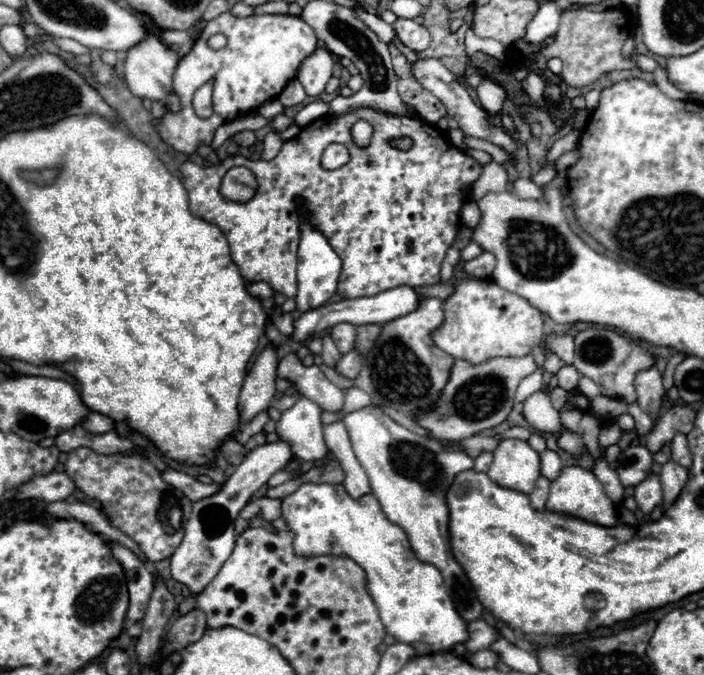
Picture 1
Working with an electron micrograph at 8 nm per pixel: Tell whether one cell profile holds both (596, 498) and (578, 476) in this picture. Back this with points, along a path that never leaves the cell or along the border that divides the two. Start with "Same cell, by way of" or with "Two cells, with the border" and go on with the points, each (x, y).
Same cell, by way of (595, 490)

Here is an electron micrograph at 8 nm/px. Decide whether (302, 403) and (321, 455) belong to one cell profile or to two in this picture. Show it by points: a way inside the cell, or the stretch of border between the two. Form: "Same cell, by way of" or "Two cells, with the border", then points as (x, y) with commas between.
Same cell, by way of (293, 422)

